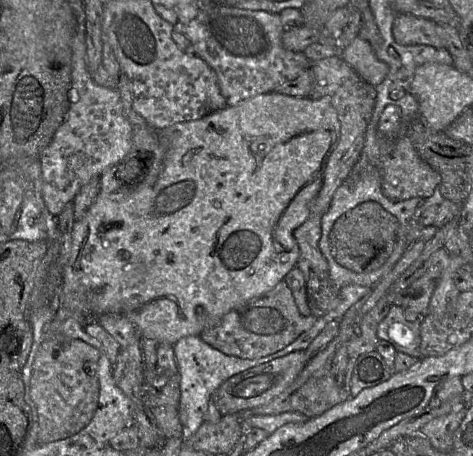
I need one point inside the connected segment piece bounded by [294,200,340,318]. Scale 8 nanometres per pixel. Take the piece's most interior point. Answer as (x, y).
(322, 293)

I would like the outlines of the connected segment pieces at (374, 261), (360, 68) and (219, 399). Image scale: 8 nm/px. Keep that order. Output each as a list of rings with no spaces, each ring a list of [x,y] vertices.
[[[367,201],[339,217],[329,233],[330,250],[337,262],[357,273],[380,268],[394,249],[399,222],[379,203]]]
[[[359,36],[343,50],[341,57],[372,86],[380,84],[389,71],[388,65],[377,58],[369,42]]]
[[[294,351],[270,362],[252,367],[226,380],[211,400],[222,416],[226,414],[241,415],[253,408],[265,405],[288,388],[309,362],[305,351]]]

